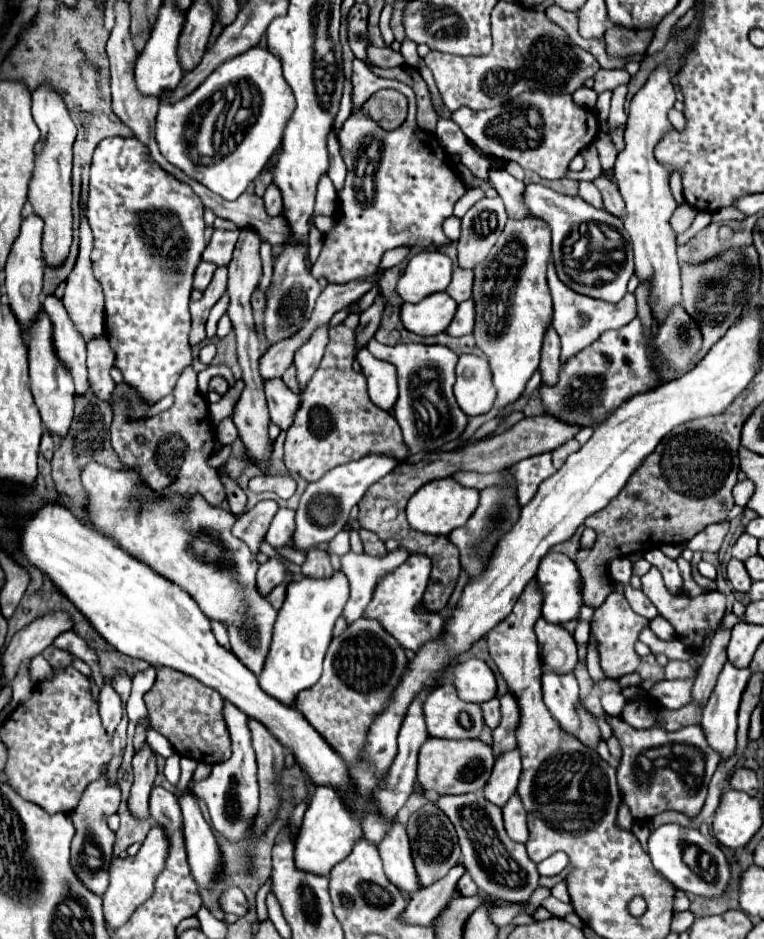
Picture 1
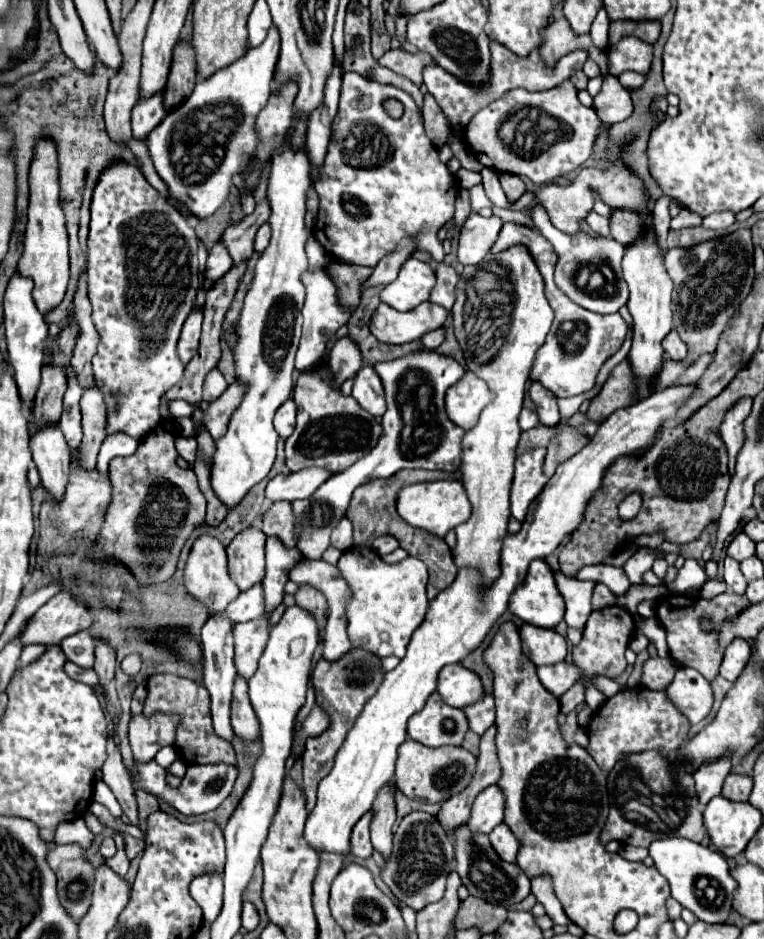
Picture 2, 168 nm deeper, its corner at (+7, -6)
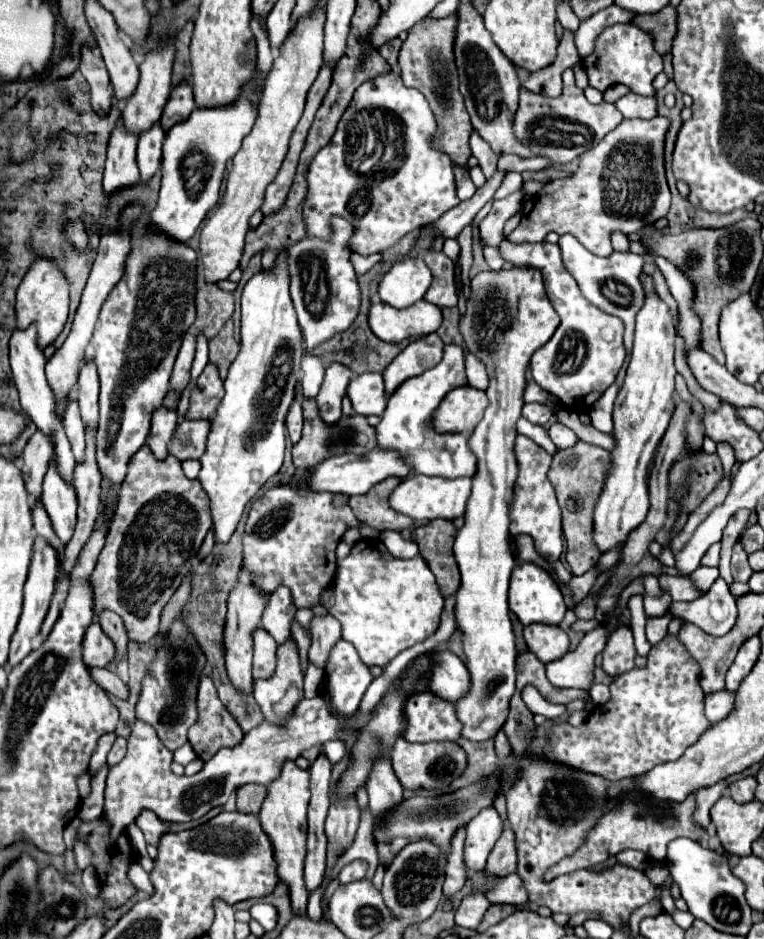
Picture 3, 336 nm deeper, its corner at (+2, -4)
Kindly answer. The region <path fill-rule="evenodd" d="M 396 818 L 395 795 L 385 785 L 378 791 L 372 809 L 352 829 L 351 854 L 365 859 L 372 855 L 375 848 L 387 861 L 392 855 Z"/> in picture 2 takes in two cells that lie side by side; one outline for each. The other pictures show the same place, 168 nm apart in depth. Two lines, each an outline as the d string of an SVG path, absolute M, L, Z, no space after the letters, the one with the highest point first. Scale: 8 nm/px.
M385 785L378 791L372 805L373 819L370 825L371 843L384 861L392 855L394 839L394 823L397 818L395 795Z
M373 810L366 812L354 825L351 835L351 854L358 859L369 858L372 855L370 825L373 819Z

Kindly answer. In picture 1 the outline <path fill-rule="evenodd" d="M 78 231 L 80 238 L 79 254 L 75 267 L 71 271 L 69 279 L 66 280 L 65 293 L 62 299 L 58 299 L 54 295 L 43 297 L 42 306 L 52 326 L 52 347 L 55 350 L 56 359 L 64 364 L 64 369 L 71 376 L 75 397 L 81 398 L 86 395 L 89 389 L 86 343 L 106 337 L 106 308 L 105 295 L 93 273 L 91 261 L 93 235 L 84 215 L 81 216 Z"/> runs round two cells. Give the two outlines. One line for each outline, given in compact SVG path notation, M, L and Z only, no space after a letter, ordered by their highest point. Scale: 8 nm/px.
M84 215L81 216L80 228L78 228L78 231L80 238L79 254L75 267L71 271L71 275L69 275L69 279L66 280L67 284L62 302L65 309L67 309L71 323L75 325L76 333L80 335L80 339L82 339L84 343L90 343L93 342L94 339L106 337L105 295L93 273L91 261L93 235L88 220L86 220Z
M54 295L43 297L42 306L52 326L52 347L56 359L64 364L64 369L71 376L75 397L81 398L89 389L86 343L76 333L62 299Z

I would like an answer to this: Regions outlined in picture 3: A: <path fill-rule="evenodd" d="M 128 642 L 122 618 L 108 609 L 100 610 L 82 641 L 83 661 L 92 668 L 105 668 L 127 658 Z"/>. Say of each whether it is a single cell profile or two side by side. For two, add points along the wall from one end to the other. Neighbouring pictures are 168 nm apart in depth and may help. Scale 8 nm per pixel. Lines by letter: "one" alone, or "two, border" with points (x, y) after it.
A: two, border (97, 619), (101, 629), (113, 643), (115, 649), (114, 662)

